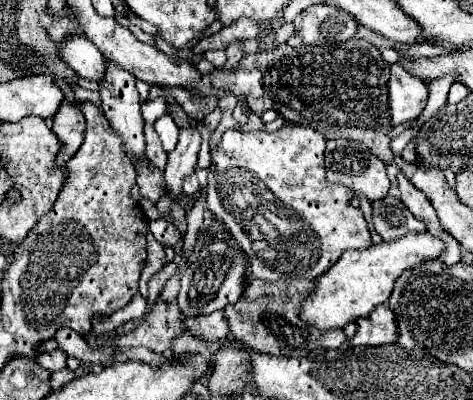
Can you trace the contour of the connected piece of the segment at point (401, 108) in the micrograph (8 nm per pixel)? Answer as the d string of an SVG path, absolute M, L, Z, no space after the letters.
M394 63L390 67L390 81L388 81L388 107L390 107L390 121L392 127L416 119L428 99L428 85L410 75L402 69L402 65Z

